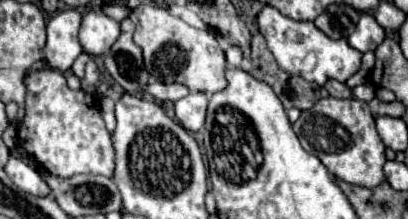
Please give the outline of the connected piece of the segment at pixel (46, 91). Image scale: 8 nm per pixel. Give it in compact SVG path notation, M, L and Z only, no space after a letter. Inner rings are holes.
M44 68L26 76L26 116L18 128L18 144L50 174L70 178L74 174L114 174L114 148L92 94L70 90L58 70Z

